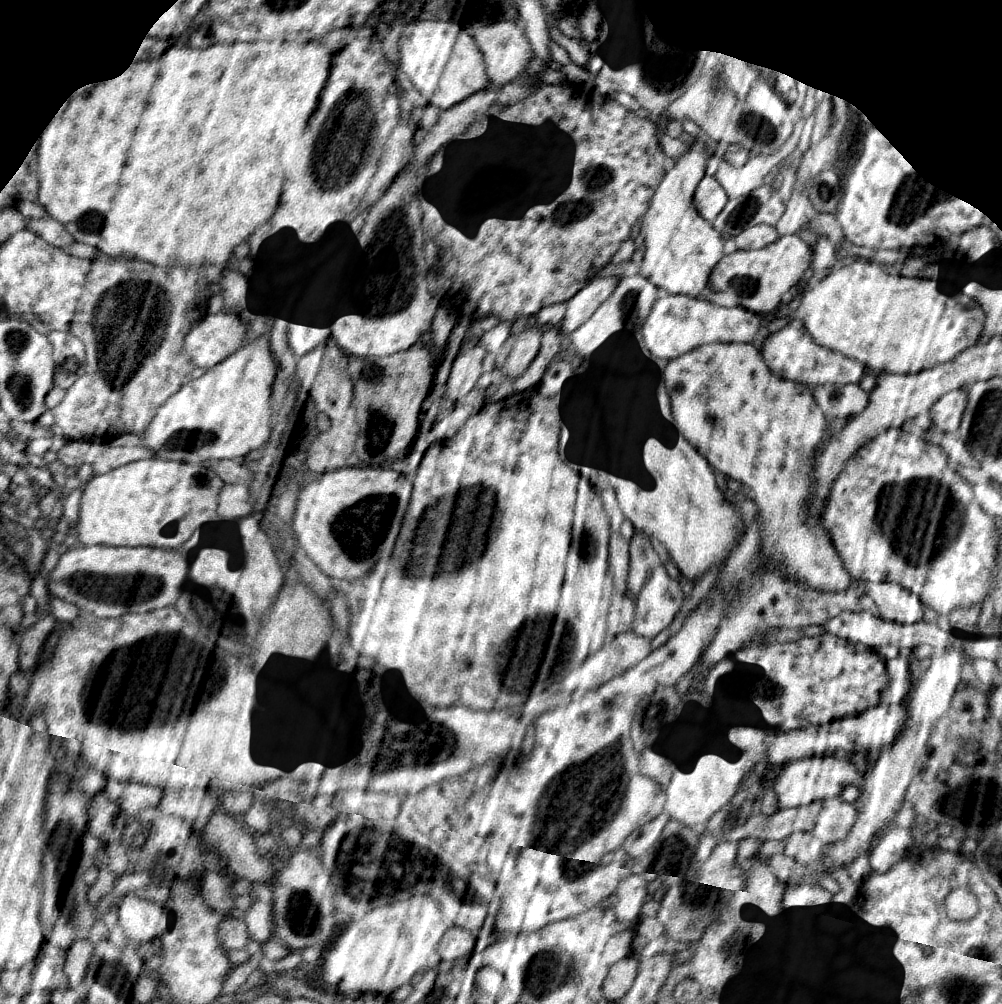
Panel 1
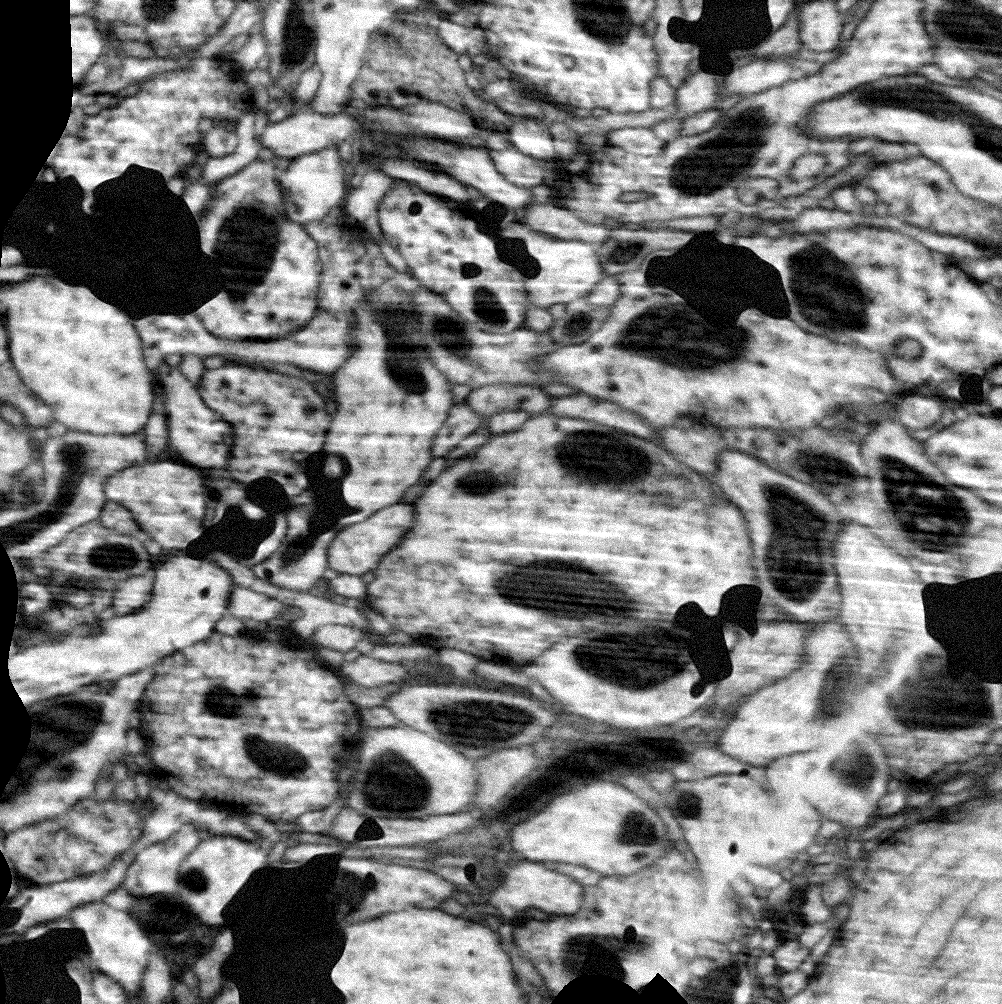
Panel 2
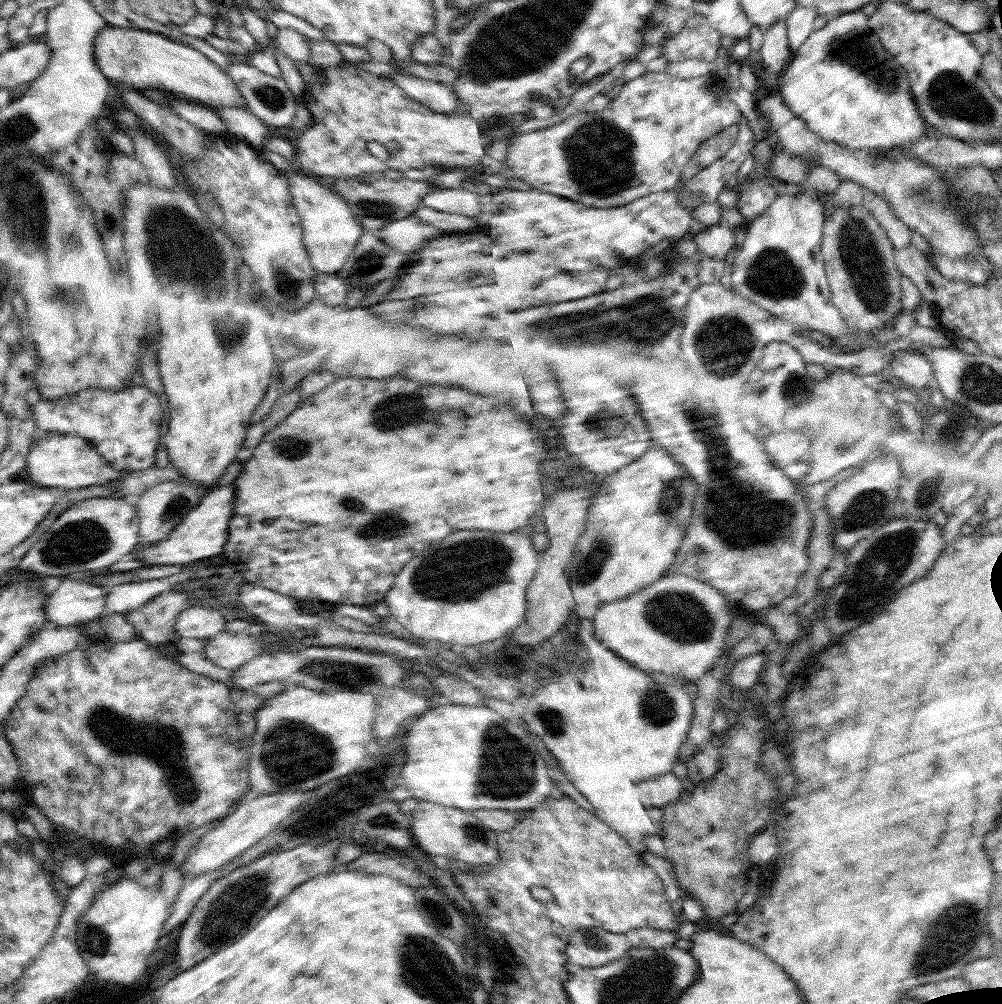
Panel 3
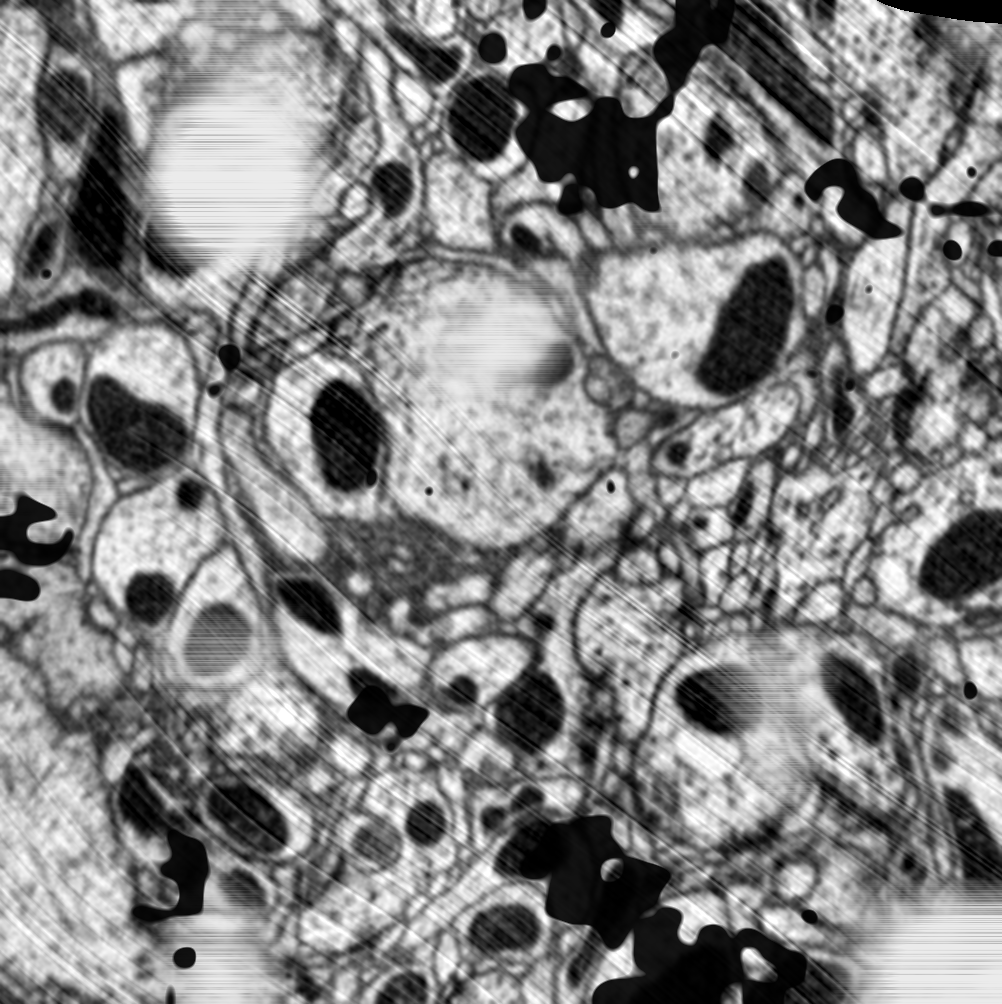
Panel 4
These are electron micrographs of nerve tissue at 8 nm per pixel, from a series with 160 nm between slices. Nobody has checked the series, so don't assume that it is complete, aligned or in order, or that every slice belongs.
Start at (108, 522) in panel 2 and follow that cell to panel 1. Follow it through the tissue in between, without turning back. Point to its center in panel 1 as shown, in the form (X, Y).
(755, 237)

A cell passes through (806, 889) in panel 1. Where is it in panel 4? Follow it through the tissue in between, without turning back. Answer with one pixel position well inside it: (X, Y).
(824, 602)

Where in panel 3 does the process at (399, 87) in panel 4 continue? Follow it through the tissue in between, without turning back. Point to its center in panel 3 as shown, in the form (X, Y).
(73, 603)

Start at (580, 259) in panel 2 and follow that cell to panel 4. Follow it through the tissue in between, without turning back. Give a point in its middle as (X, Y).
(717, 488)

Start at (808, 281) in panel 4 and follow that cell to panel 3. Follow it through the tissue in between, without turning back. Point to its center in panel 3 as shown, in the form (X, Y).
(153, 157)

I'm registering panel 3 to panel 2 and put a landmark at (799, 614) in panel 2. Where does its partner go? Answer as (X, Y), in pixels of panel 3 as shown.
(619, 468)

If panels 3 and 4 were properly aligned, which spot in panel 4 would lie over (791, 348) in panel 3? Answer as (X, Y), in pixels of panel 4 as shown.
(471, 832)

